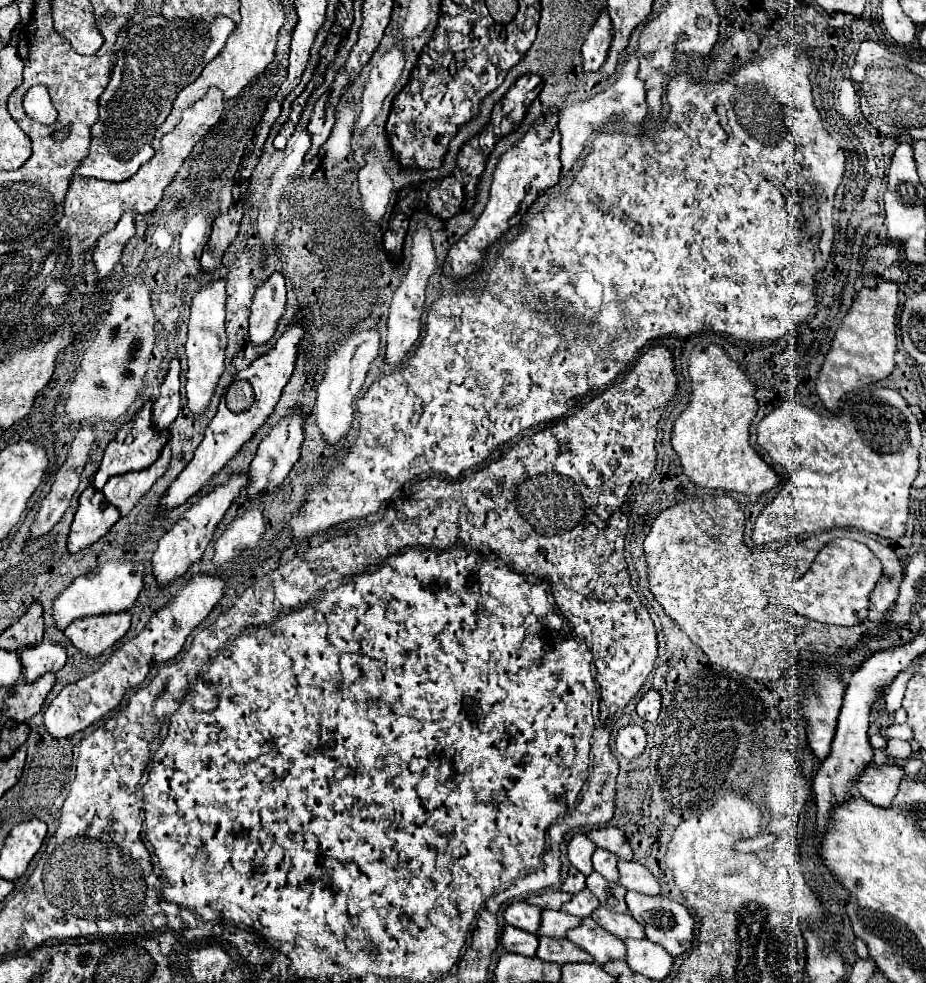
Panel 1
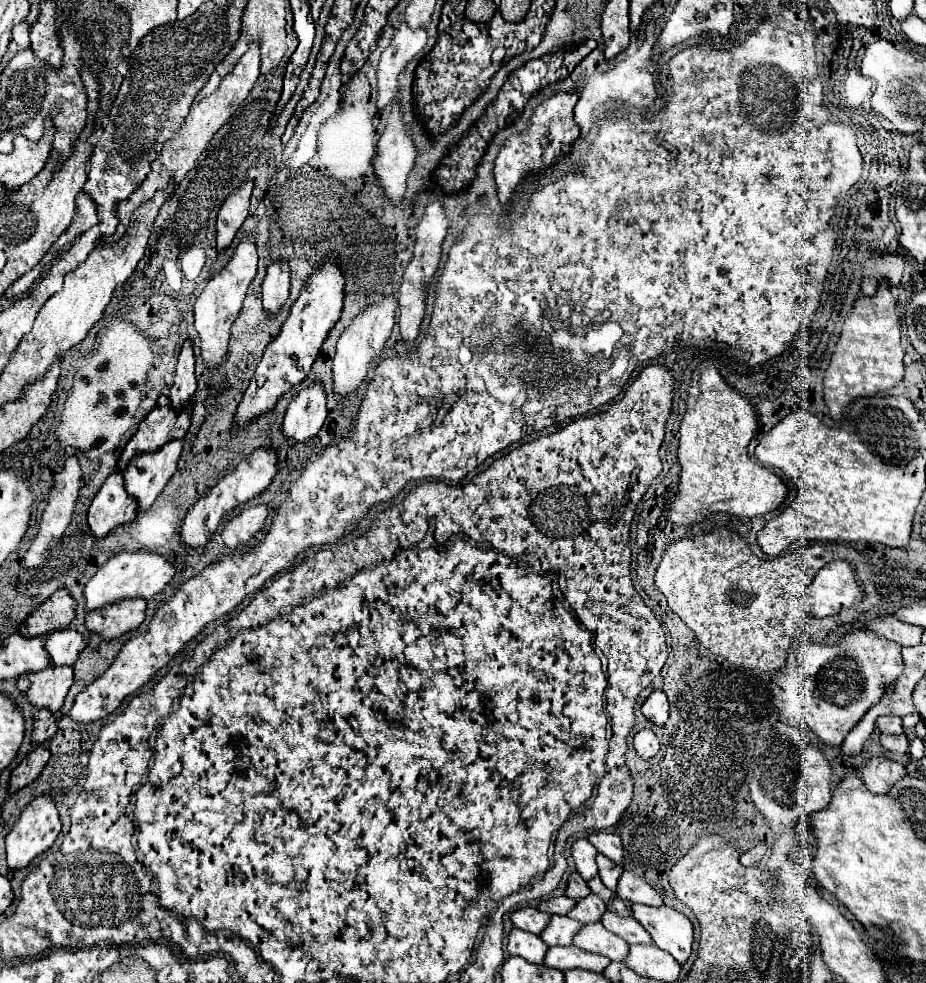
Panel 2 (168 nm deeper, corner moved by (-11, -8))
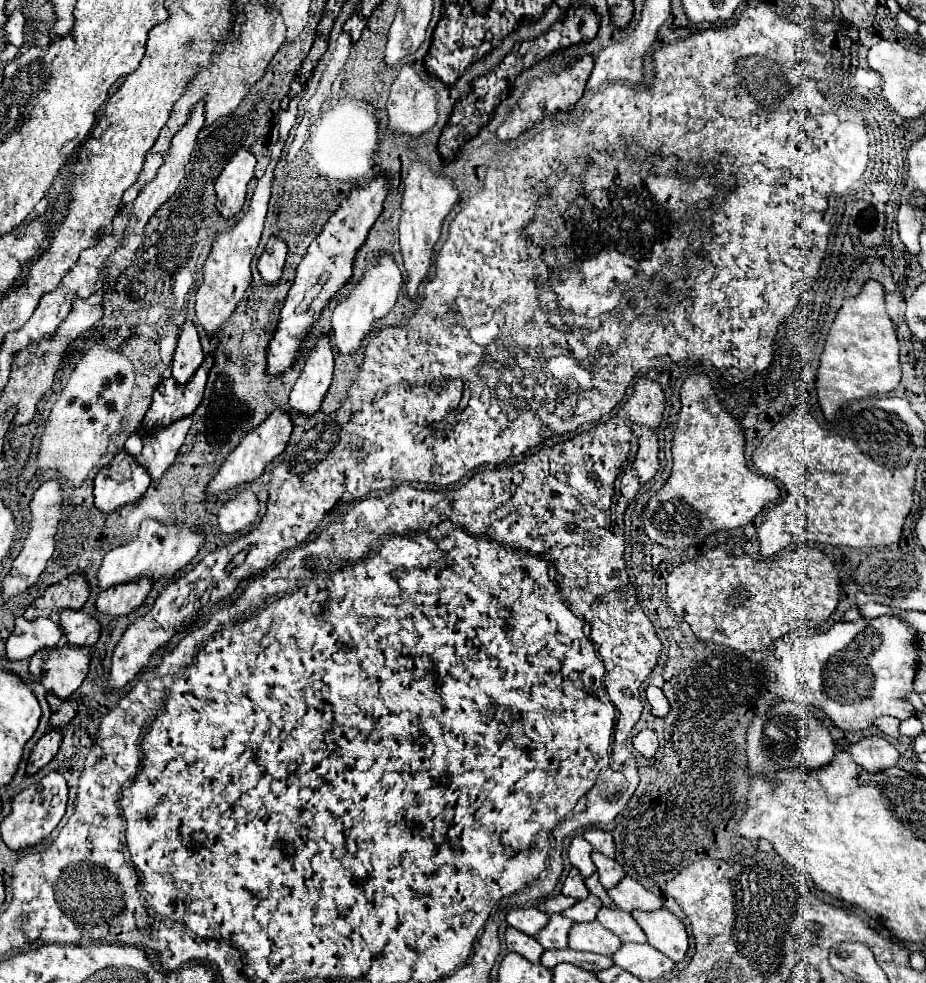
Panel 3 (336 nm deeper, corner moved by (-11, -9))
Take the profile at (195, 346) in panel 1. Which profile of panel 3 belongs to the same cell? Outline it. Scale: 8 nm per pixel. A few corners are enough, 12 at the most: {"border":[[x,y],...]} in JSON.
{"border":[[299,99],[279,111],[279,143],[247,215],[215,239],[195,313],[215,337],[251,285],[273,169]]}

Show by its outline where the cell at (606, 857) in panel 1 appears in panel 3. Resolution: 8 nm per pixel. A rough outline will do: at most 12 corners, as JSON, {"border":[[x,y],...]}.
{"border":[[591,853],[597,865],[601,885],[605,889],[625,877],[625,871],[615,859]]}

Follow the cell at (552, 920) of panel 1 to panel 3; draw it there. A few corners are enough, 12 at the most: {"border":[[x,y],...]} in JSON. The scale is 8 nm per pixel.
{"border":[[551,915],[535,935],[545,949],[565,949],[573,921]]}

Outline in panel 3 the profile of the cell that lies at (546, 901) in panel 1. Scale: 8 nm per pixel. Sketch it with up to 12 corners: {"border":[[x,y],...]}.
{"border":[[557,895],[543,901],[545,913],[561,913],[577,901],[571,897]]}

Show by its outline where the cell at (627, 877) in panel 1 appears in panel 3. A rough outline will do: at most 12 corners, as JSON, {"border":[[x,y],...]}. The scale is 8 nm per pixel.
{"border":[[623,877],[607,891],[623,911],[655,911],[663,899]]}

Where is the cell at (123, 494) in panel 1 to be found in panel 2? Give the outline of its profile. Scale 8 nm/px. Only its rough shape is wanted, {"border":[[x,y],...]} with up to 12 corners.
{"border":[[183,440],[137,454],[123,470],[139,508],[151,506],[177,470]]}

